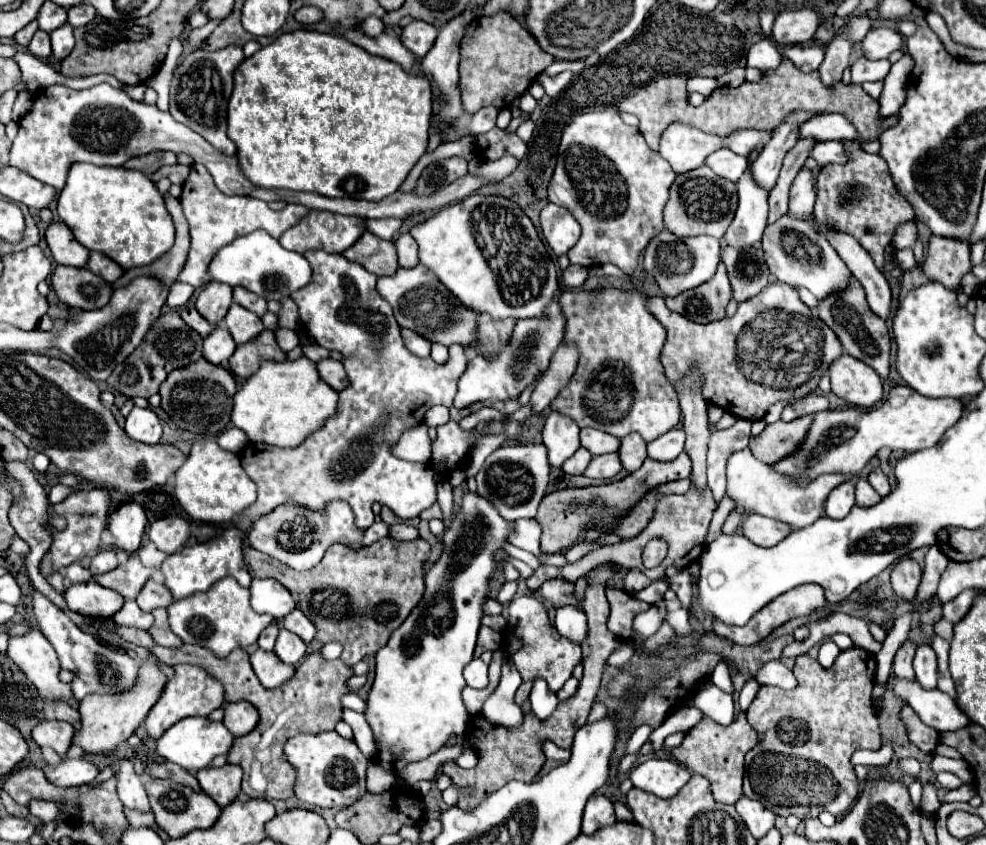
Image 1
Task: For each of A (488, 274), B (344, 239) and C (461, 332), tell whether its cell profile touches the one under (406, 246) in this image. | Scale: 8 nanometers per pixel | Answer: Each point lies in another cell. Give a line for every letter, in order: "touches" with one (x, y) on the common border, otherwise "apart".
A: touches (417, 246)
B: apart
C: touches (409, 267)

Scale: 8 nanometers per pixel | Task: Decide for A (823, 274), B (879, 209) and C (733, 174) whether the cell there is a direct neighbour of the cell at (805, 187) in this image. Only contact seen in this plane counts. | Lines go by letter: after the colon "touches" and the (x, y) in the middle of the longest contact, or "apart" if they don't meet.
A: touches (797, 219)
B: touches (815, 196)
C: apart

